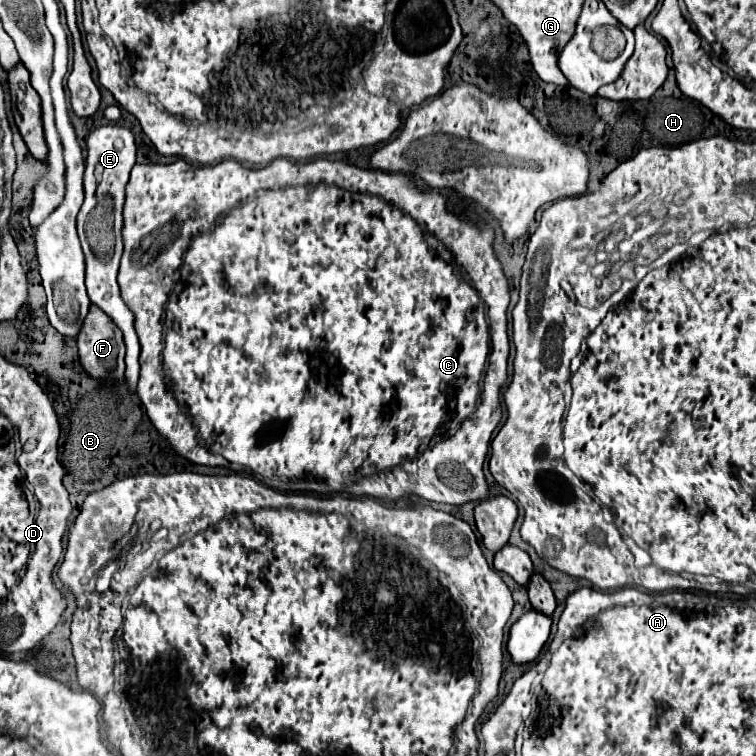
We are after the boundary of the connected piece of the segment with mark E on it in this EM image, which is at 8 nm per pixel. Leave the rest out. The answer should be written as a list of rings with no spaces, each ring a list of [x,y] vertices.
[[[109,123],[103,127],[97,127],[87,137],[87,169],[85,169],[85,203],[77,215],[77,231],[85,253],[87,263],[87,293],[95,307],[99,307],[123,333],[125,345],[127,345],[127,385],[133,393],[139,381],[139,341],[133,327],[133,313],[129,307],[123,305],[123,299],[119,297],[119,285],[117,285],[117,271],[119,271],[119,259],[123,253],[123,241],[121,241],[121,211],[125,203],[125,185],[129,181],[129,171],[135,165],[135,139],[133,133],[127,127],[121,127],[117,123]]]

